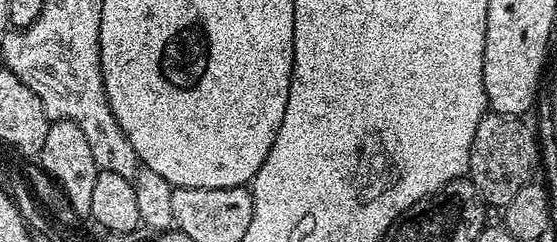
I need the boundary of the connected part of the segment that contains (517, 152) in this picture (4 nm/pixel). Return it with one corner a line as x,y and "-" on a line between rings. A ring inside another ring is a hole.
488,111
482,115
474,133
476,151
472,153
468,165
474,167
474,170
468,173
468,177
476,185
483,202
491,208
504,209
524,184
533,180
533,173
539,168
537,134
524,122
526,121
519,116

